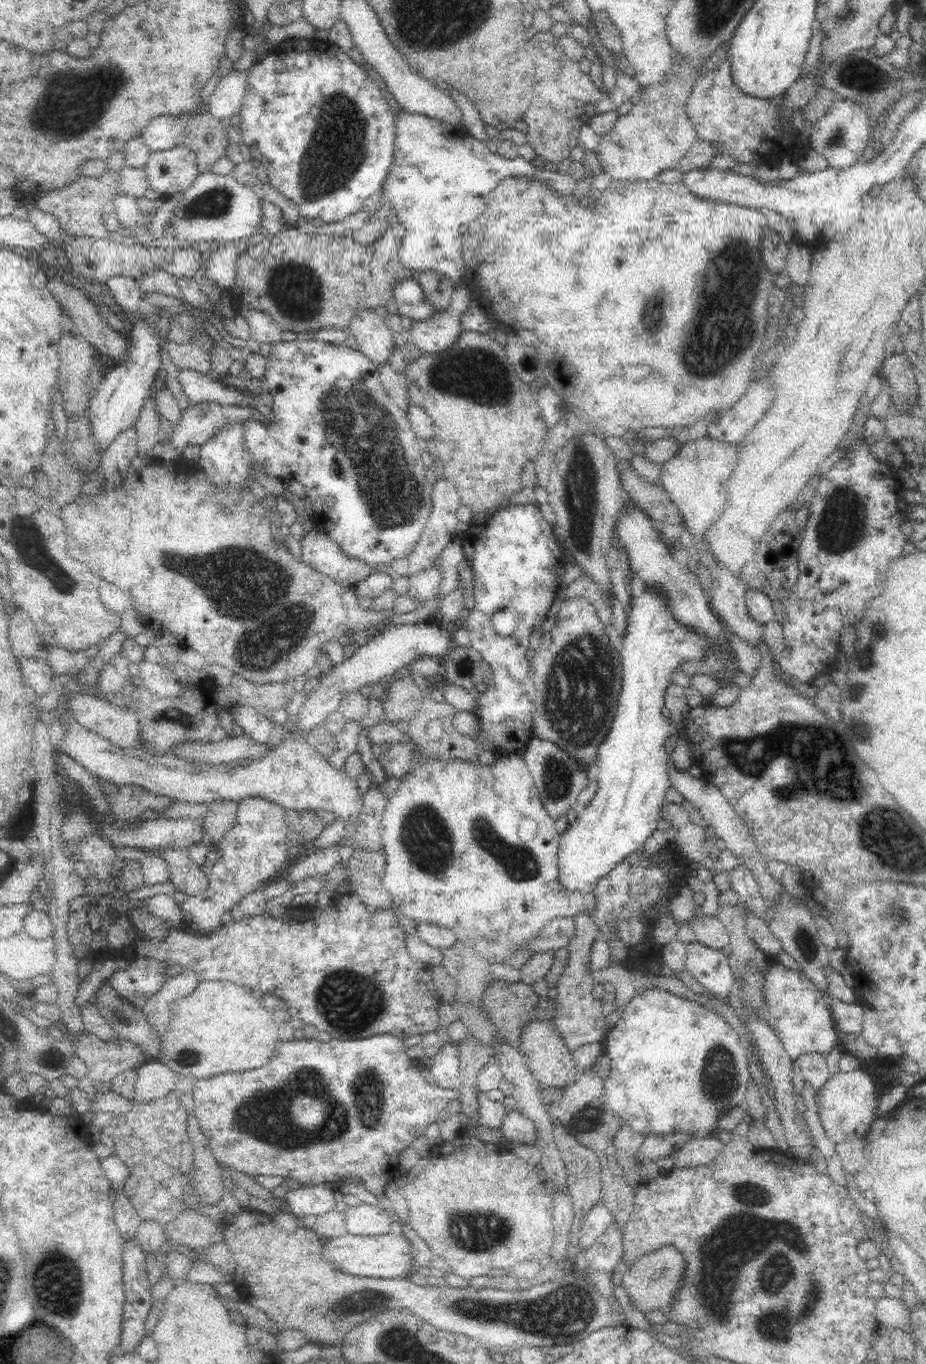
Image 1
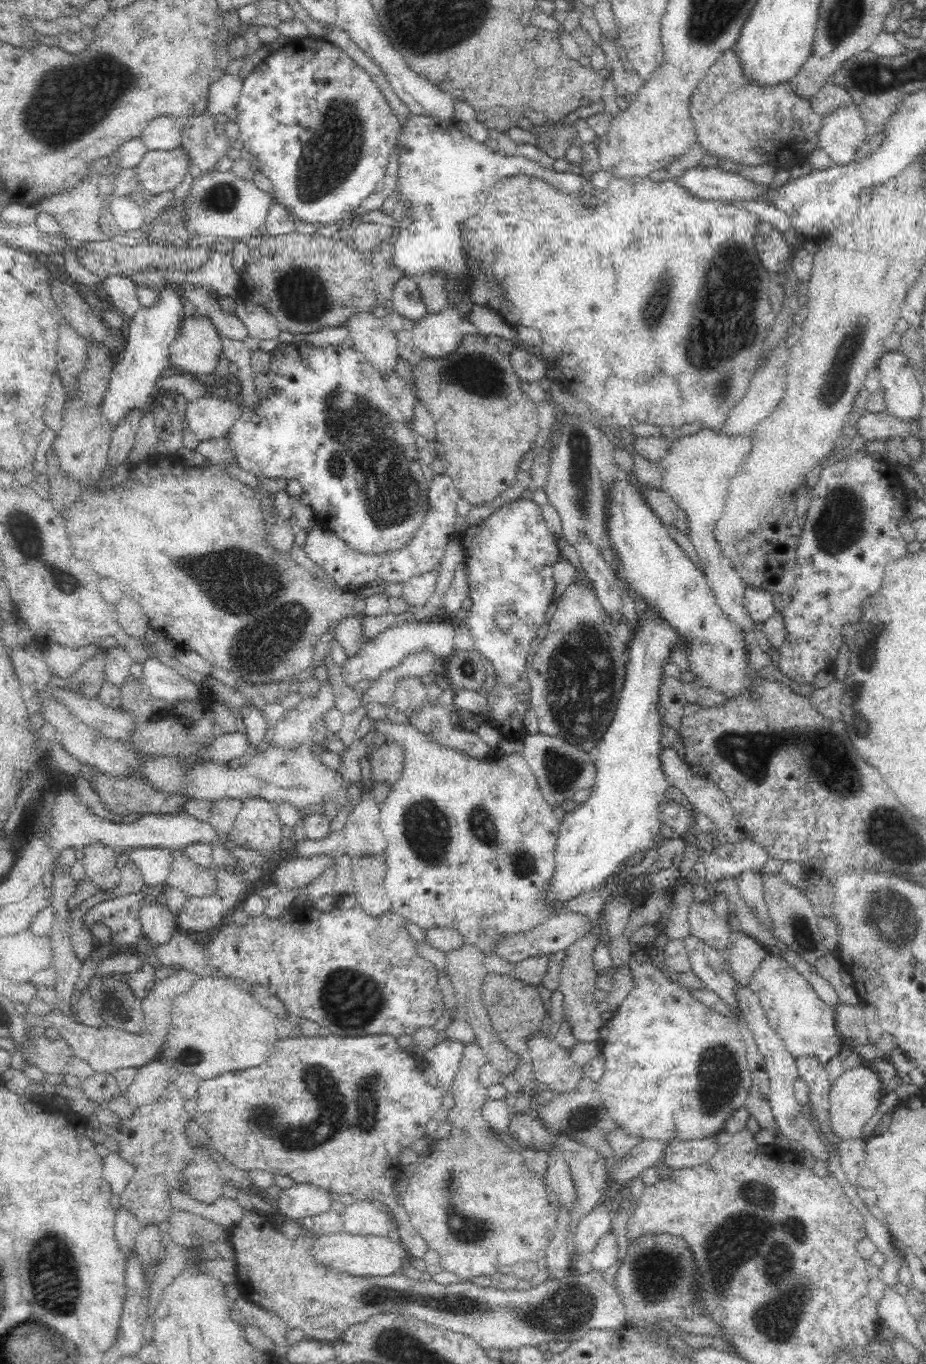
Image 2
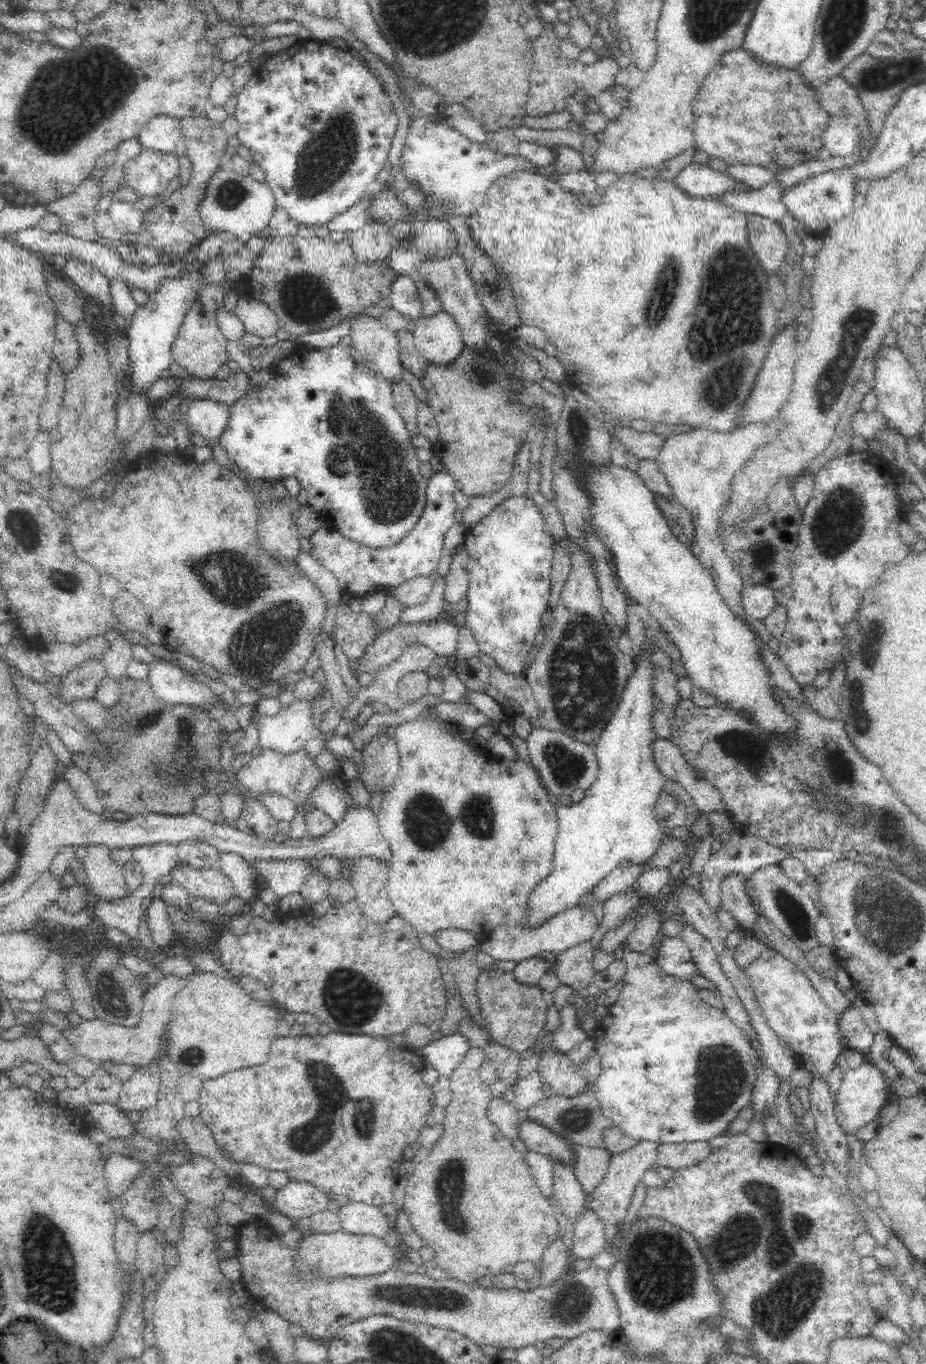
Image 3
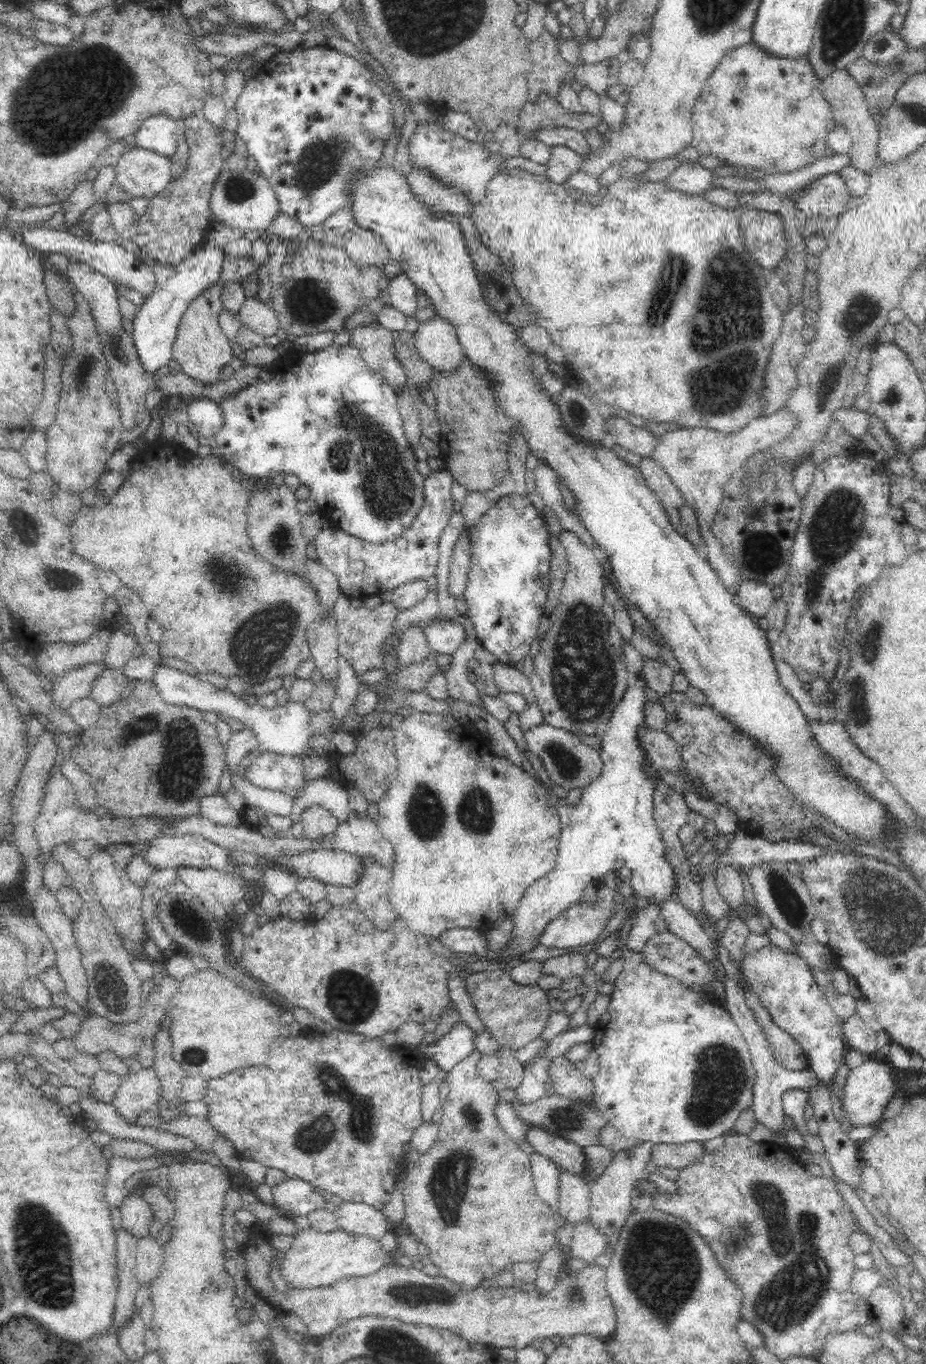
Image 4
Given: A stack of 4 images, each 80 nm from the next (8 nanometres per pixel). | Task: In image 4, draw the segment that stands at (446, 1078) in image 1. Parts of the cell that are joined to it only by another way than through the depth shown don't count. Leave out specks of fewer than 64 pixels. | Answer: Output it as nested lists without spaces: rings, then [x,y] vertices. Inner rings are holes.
[[[458,1023],[437,1041],[420,1046],[419,1049],[426,1054],[428,1060],[436,1062],[442,1077],[469,1056],[475,1048],[473,1040],[474,1031],[466,1023]]]

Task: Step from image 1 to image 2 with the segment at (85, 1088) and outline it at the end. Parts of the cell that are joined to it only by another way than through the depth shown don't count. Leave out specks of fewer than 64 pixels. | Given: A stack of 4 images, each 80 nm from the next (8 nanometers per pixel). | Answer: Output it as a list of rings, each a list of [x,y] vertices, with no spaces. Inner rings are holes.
[[[180,968],[179,971],[154,985],[154,988],[141,1000],[145,1018],[145,1029],[141,1035],[126,1033],[126,1031],[106,1025],[101,1029],[88,1027],[80,1022],[66,1020],[64,1013],[55,1009],[52,1014],[44,1016],[46,1027],[58,1028],[60,1038],[71,1046],[74,1058],[86,1061],[94,1073],[112,1073],[120,1069],[138,1069],[149,1062],[158,1059],[164,1036],[168,1034],[168,1024],[171,1024],[172,1003],[179,994],[188,992],[197,979],[192,971]]]

